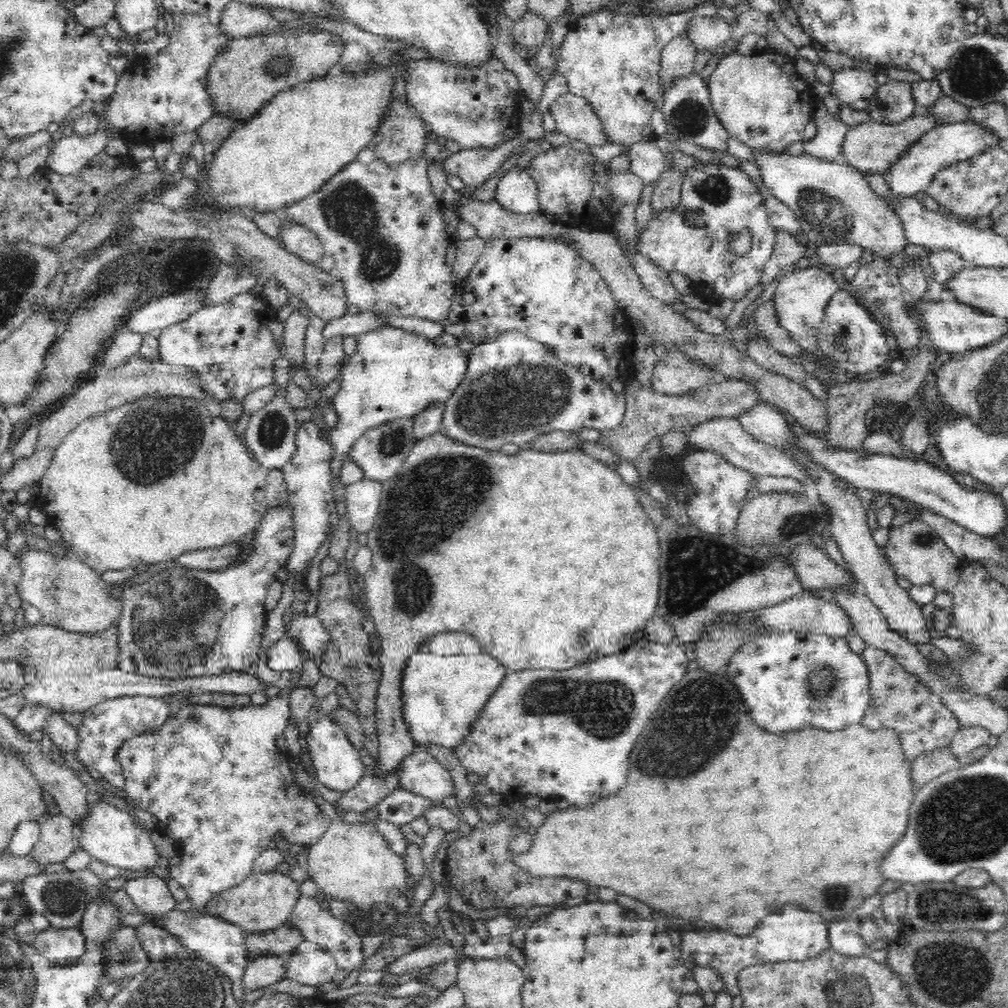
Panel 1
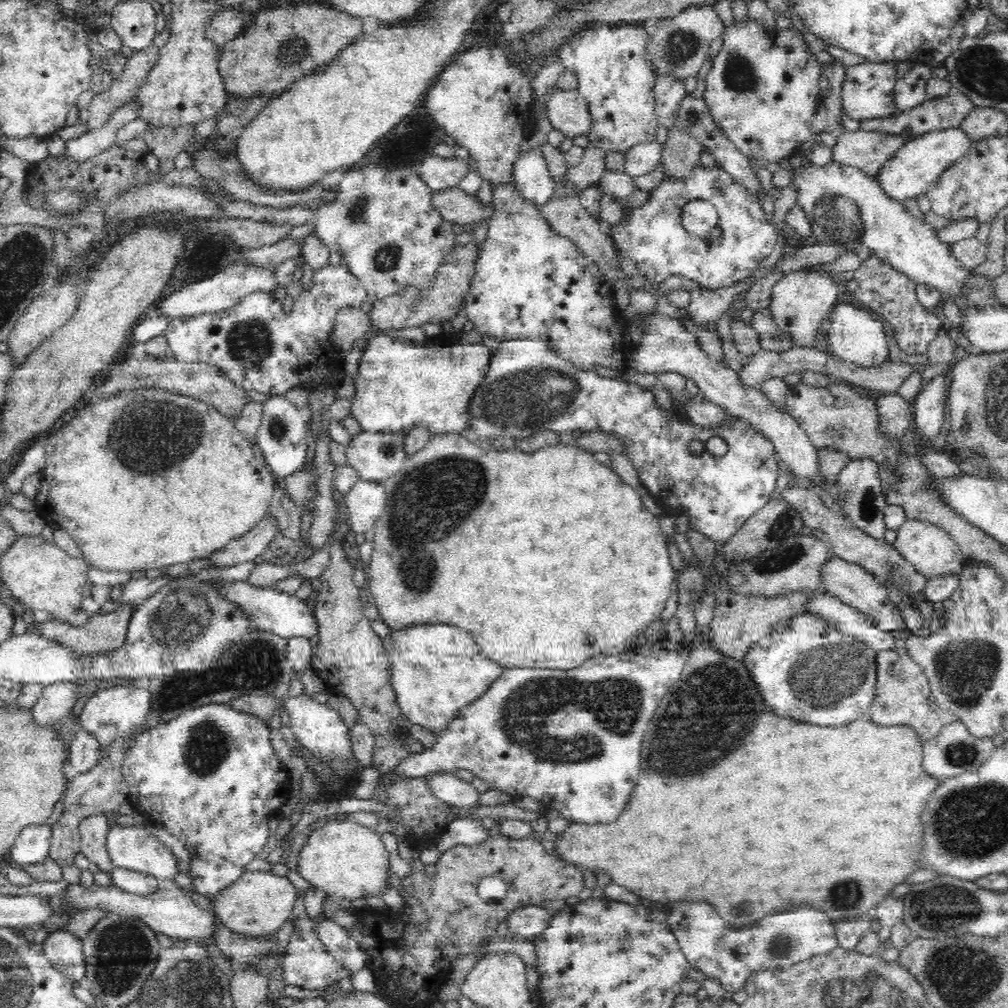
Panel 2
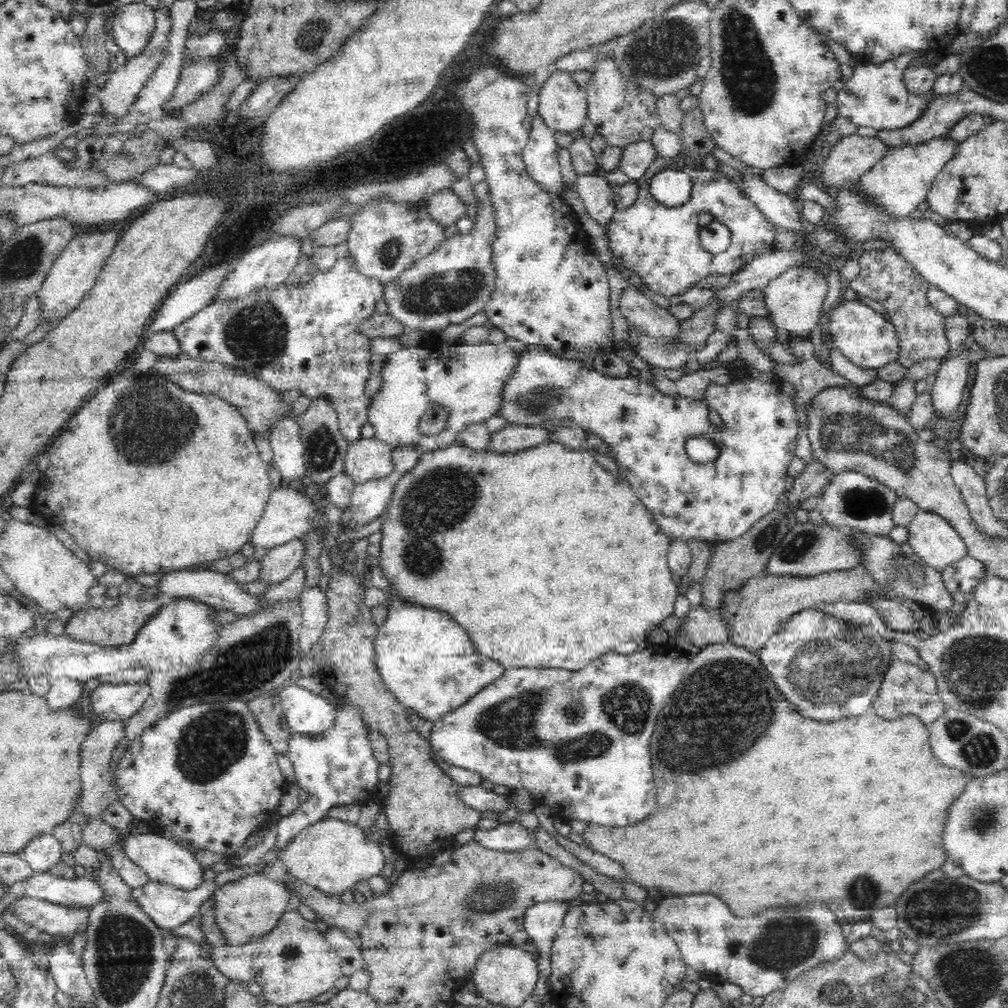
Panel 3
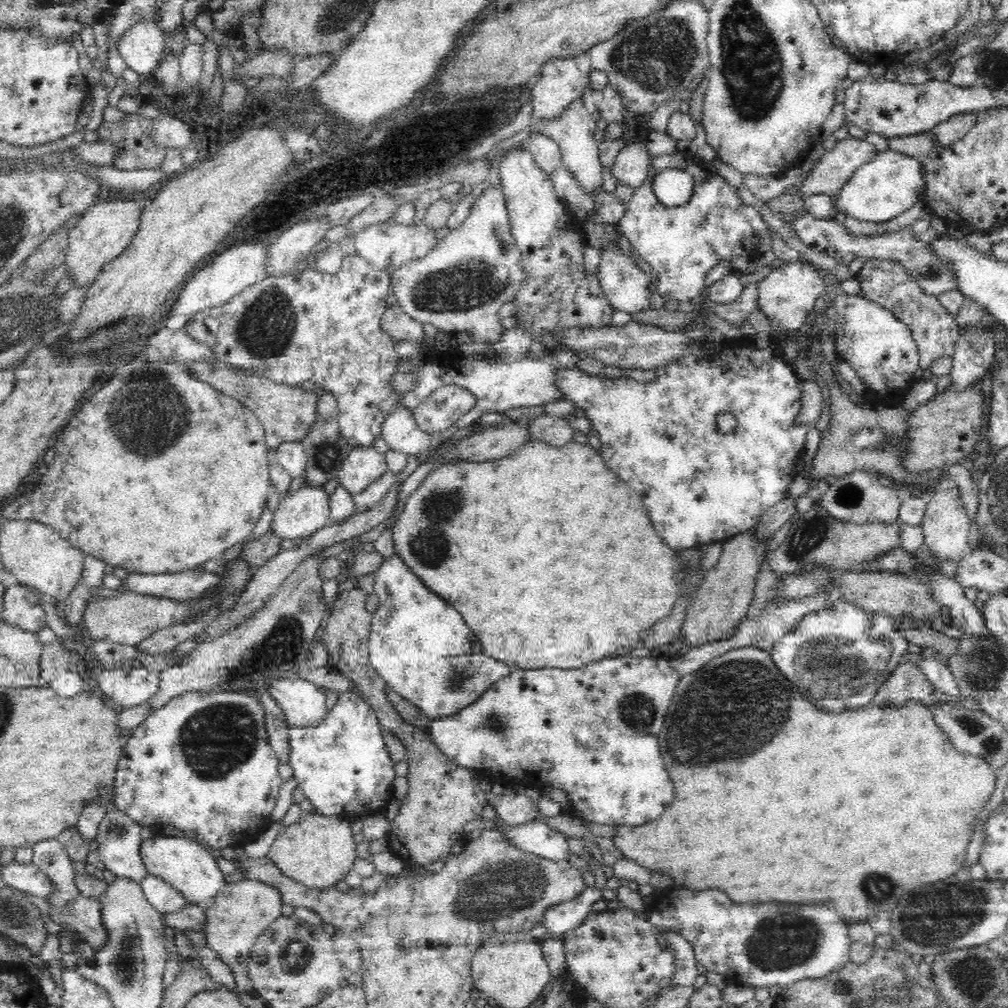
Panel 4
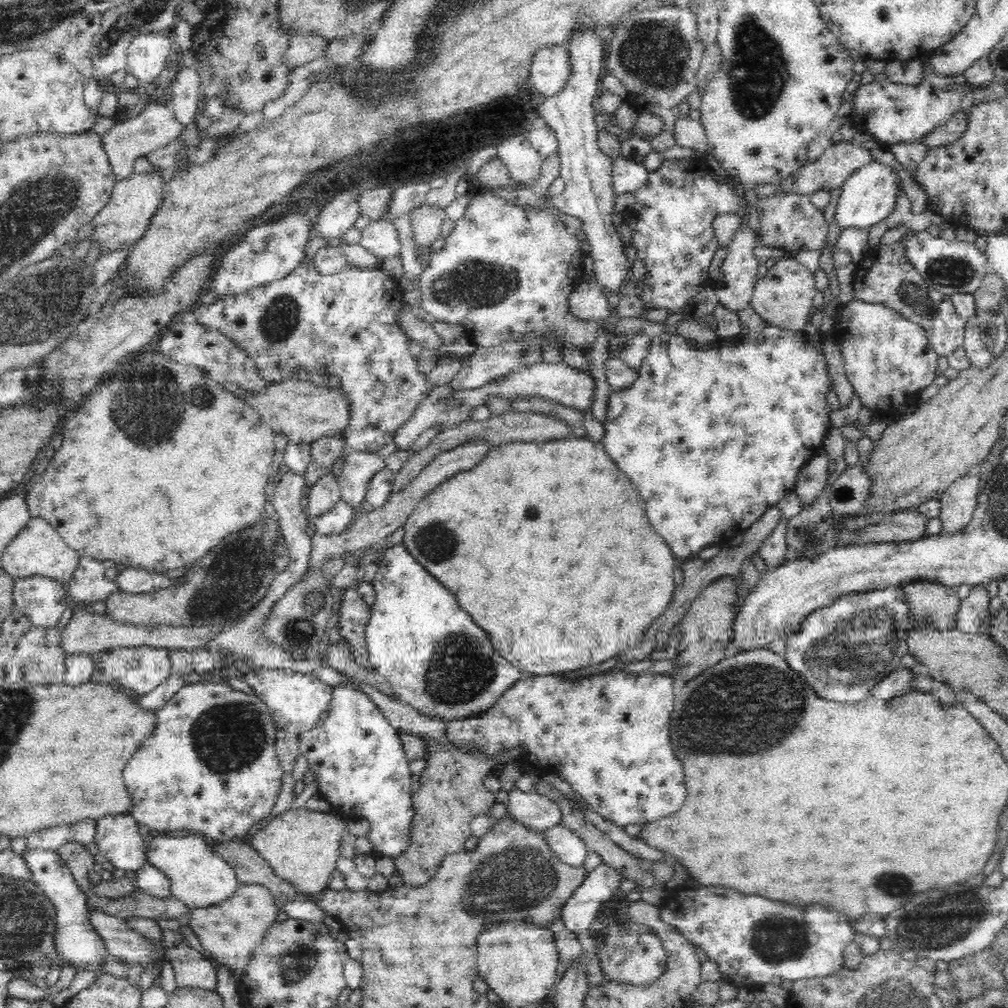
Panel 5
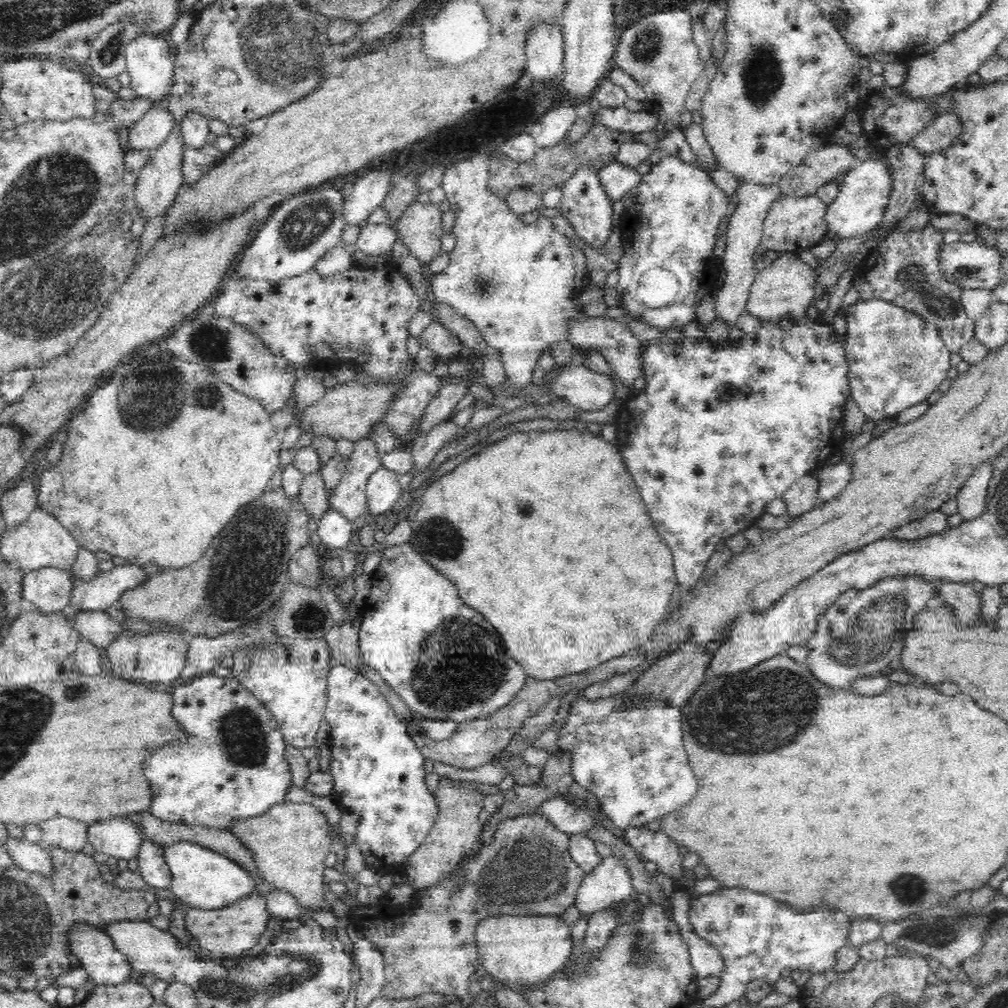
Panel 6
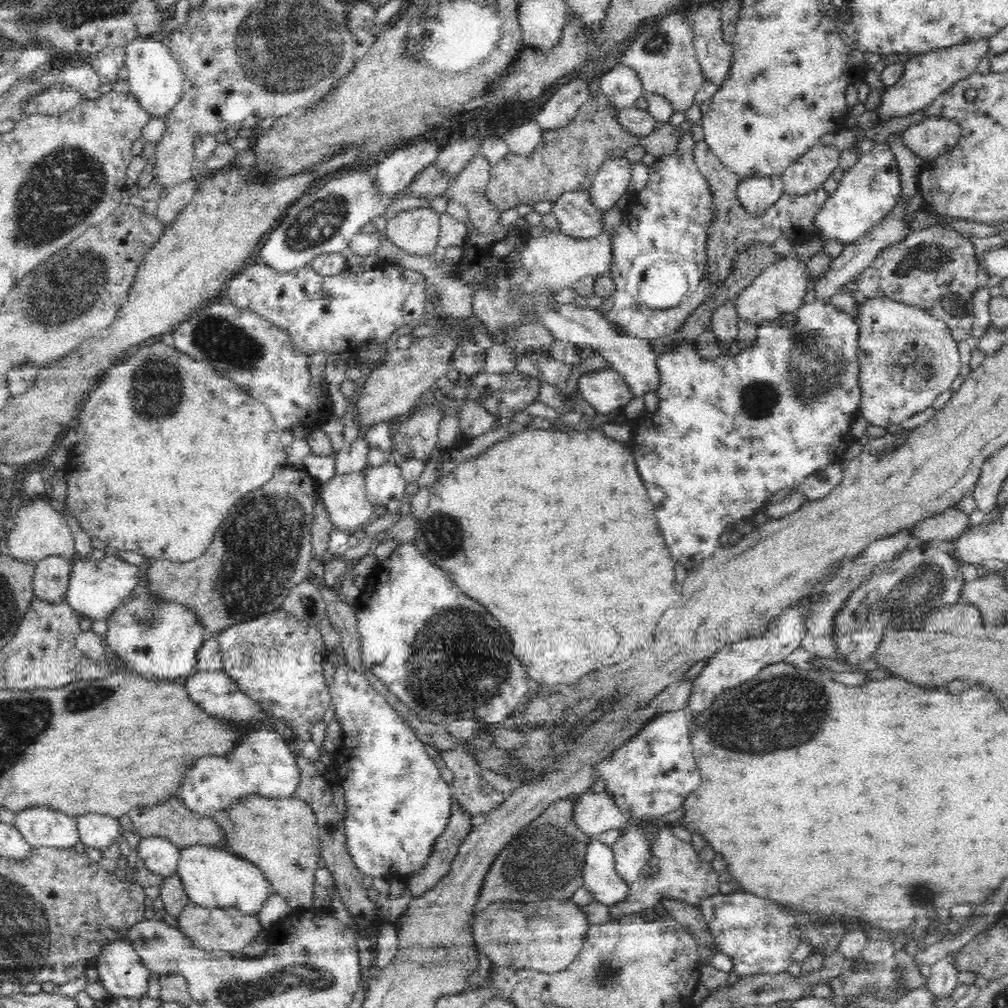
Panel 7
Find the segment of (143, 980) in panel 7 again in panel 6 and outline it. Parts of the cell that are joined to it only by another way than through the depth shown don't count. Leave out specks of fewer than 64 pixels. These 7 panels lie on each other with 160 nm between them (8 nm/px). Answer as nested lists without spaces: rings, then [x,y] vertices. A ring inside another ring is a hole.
[[[83,923],[69,932],[69,939],[74,956],[96,985],[120,986],[133,980],[134,967],[108,933]]]

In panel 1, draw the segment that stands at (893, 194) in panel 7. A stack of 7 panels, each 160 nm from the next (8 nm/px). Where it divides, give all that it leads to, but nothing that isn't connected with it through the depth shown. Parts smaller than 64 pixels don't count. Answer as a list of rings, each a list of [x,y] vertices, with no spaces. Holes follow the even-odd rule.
[[[969,118],[954,124],[936,125],[920,140],[910,145],[910,148],[907,148],[906,152],[891,164],[883,176],[890,190],[897,196],[920,197],[930,186],[937,172],[961,160],[968,160],[985,148],[996,144],[998,144],[997,140],[985,128],[974,124]]]

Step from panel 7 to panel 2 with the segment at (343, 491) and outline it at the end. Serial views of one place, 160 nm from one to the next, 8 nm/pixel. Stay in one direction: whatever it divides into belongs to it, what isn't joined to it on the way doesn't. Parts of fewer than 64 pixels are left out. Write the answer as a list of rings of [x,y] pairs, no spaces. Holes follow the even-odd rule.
[[[364,431],[355,436],[346,446],[346,463],[358,473],[359,480],[368,482],[382,482],[394,476],[402,470],[407,456],[404,452],[404,439],[402,435],[395,435],[390,432]]]

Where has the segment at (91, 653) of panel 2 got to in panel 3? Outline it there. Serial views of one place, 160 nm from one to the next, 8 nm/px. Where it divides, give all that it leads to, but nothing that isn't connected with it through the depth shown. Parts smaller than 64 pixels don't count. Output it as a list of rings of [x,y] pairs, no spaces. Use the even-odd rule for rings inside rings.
[[[140,593],[122,604],[117,603],[115,606],[110,606],[110,608],[93,607],[92,604],[89,604],[85,609],[78,609],[72,614],[66,622],[65,632],[74,640],[99,644],[107,648],[132,644],[141,628],[158,615],[166,603],[168,601],[161,596],[147,596]]]

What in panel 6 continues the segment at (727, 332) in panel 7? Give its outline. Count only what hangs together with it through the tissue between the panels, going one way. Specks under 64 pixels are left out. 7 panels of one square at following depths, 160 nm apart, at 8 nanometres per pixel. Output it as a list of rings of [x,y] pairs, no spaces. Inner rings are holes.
[[[741,183],[734,195],[738,198],[738,204],[727,224],[727,252],[722,269],[726,278],[715,304],[717,319],[724,322],[729,329],[736,327],[740,316],[746,312],[750,288],[758,272],[755,268],[755,251],[763,235],[763,224],[774,202],[784,194],[778,184]]]

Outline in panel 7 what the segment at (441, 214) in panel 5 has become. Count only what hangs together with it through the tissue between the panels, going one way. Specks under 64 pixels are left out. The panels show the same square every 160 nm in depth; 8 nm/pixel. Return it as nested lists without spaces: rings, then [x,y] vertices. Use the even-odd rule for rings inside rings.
[[[417,207],[388,218],[384,234],[403,252],[418,256],[439,253],[439,213],[432,208]]]

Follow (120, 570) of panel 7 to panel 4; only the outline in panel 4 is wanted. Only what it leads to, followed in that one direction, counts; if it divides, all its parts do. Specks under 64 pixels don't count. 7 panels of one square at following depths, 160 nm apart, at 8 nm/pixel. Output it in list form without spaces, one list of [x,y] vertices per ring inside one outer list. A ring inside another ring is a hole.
[[[188,569],[174,574],[123,572],[122,590],[126,593],[154,595],[176,600],[197,599],[219,581],[217,573]]]

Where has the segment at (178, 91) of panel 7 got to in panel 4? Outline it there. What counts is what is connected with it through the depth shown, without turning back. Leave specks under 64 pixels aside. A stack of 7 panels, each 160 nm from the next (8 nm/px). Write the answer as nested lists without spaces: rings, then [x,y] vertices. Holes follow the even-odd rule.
[[[136,22],[120,40],[118,50],[128,68],[150,76],[167,56],[166,35],[154,22]]]

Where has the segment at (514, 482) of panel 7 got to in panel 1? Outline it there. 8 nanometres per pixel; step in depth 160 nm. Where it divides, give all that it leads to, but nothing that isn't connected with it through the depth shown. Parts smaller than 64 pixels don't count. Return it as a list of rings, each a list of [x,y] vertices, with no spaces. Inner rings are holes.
[[[436,432],[431,434],[430,436],[421,438],[415,442],[415,445],[412,447],[410,454],[406,457],[404,464],[398,474],[385,480],[383,482],[383,493],[382,493],[382,504],[380,506],[380,512],[378,513],[378,520],[376,520],[376,526],[368,532],[368,547],[372,548],[372,564],[368,569],[368,572],[365,572],[365,586],[364,592],[366,593],[366,606],[370,609],[369,614],[374,619],[375,624],[375,632],[381,637],[381,647],[382,654],[380,654],[380,664],[382,665],[382,678],[379,686],[379,692],[377,696],[377,709],[376,709],[376,720],[377,720],[377,733],[379,737],[379,760],[378,764],[376,764],[376,770],[374,774],[377,776],[386,776],[390,770],[394,770],[394,768],[400,766],[402,762],[408,757],[414,754],[416,751],[417,743],[414,741],[412,737],[412,733],[410,733],[410,728],[404,721],[403,712],[402,712],[402,675],[403,668],[406,666],[406,660],[418,650],[418,642],[422,642],[422,640],[426,640],[428,636],[432,636],[432,634],[438,634],[438,632],[444,632],[444,630],[462,630],[462,632],[468,632],[468,634],[472,634],[478,642],[480,642],[480,646],[482,646],[482,652],[486,652],[486,654],[490,654],[490,656],[494,656],[500,664],[504,664],[508,672],[521,671],[522,669],[529,668],[549,668],[555,671],[566,670],[578,664],[582,664],[582,662],[586,662],[586,658],[597,659],[598,657],[606,656],[608,654],[614,654],[616,650],[620,652],[624,646],[630,646],[632,643],[632,632],[636,630],[636,628],[640,628],[640,626],[644,626],[654,614],[656,614],[656,610],[658,610],[658,600],[660,600],[660,578],[662,578],[662,573],[660,573],[660,556],[662,556],[662,552],[660,552],[660,538],[657,532],[657,528],[654,524],[654,521],[647,515],[647,512],[643,509],[643,506],[639,503],[637,494],[634,489],[632,489],[627,483],[622,480],[622,477],[615,470],[616,468],[603,463],[601,460],[596,458],[592,458],[587,454],[584,454],[581,450],[572,449],[558,452],[538,452],[536,450],[525,450],[519,451],[517,454],[508,455],[500,450],[489,451],[485,448],[470,446],[469,444],[464,444],[462,441],[458,439],[454,439],[454,437],[450,437],[450,435],[446,435],[444,433]],[[426,526],[436,526],[438,528],[438,532],[442,532],[442,534],[430,534],[430,538],[426,538],[424,540],[424,534],[426,534]]]

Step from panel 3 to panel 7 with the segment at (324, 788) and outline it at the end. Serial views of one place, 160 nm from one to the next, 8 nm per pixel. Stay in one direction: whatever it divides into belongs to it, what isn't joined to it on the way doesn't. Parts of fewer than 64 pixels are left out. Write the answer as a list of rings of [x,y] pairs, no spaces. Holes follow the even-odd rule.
[[[342,663],[340,664],[333,676],[332,683],[329,685],[330,697],[332,697],[331,704],[334,705],[335,718],[339,720],[343,729],[343,737],[345,739],[344,746],[342,746],[337,753],[336,759],[340,762],[340,767],[336,771],[338,775],[337,783],[342,785],[345,791],[345,808],[343,816],[343,827],[345,834],[345,843],[347,851],[351,856],[352,865],[358,870],[360,874],[366,874],[374,879],[384,879],[390,881],[391,879],[401,880],[401,877],[414,877],[421,871],[426,869],[429,864],[430,857],[433,856],[434,846],[437,844],[438,838],[442,836],[442,832],[448,826],[450,816],[452,816],[452,806],[455,802],[453,800],[453,790],[448,786],[448,782],[442,778],[440,768],[436,766],[436,762],[426,754],[424,748],[425,744],[418,738],[417,734],[406,724],[401,714],[390,705],[386,697],[380,692],[377,692],[370,682],[362,675],[362,673],[354,670],[352,667]]]

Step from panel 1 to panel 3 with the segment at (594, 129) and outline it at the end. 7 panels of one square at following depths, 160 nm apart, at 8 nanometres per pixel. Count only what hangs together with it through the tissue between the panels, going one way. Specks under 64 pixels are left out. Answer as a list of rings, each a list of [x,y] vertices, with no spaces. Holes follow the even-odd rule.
[[[558,69],[545,80],[538,91],[538,113],[554,132],[571,134],[584,125],[587,120],[587,92],[576,83],[572,71]]]

